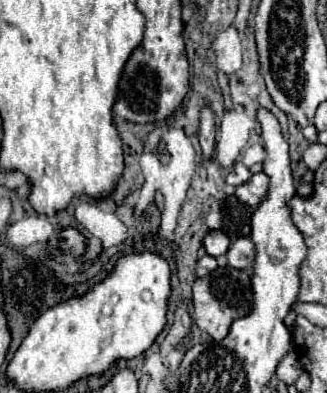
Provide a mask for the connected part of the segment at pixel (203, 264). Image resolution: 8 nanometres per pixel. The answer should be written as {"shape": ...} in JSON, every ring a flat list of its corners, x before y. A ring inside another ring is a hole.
{"shape":[[204,255,198,259,198,267,196,267,196,273,198,277,206,277,210,271,216,269,216,259,210,257,210,255]]}

